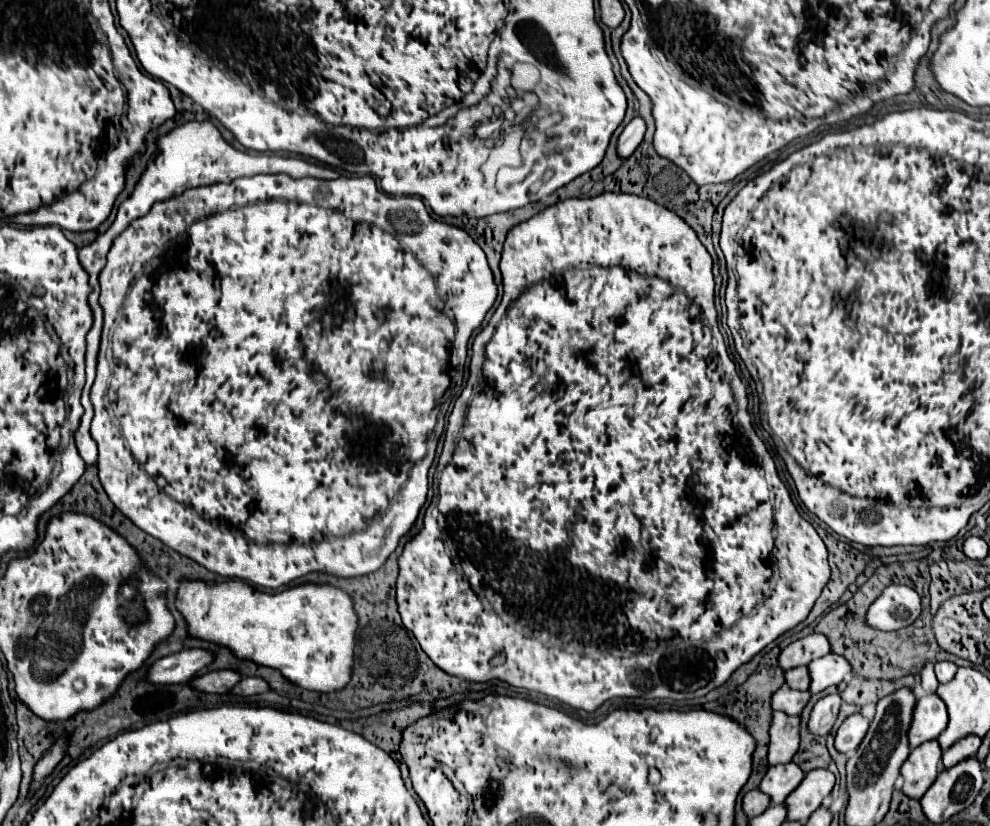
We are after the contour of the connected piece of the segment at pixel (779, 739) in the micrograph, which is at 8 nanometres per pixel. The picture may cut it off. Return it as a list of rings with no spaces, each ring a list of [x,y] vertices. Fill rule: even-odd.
[[[773,712],[771,722],[771,744],[769,744],[769,764],[787,764],[799,750],[799,716],[785,716],[785,712]]]

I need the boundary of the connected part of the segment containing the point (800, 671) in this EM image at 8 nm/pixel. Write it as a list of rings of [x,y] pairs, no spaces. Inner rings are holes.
[[[797,666],[797,668],[787,670],[785,678],[787,678],[787,686],[797,688],[797,690],[807,690],[811,684],[811,676],[809,676],[807,666]]]

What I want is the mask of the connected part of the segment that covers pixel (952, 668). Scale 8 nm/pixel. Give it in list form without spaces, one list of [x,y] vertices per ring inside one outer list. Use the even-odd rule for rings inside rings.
[[[941,660],[935,664],[935,674],[937,674],[937,680],[939,682],[949,682],[957,672],[957,664],[955,662],[949,662],[949,660]]]

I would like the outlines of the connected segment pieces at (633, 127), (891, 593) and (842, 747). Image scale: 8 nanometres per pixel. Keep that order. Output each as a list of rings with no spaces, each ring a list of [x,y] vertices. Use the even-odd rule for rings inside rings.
[[[635,116],[627,126],[625,130],[621,132],[619,136],[619,144],[617,144],[617,152],[623,156],[623,158],[629,158],[633,154],[633,150],[641,144],[643,136],[645,136],[645,120],[641,120],[641,116]]]
[[[887,586],[869,606],[867,624],[877,630],[899,630],[921,614],[921,596],[909,586]]]
[[[855,712],[845,718],[845,722],[839,726],[835,736],[835,748],[843,754],[851,754],[857,750],[861,740],[865,738],[865,732],[869,728],[869,718],[865,718],[861,712]]]

